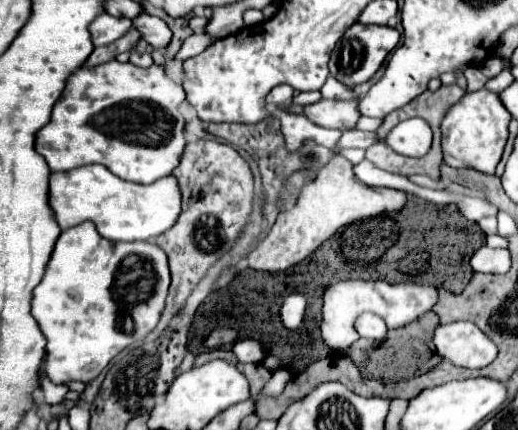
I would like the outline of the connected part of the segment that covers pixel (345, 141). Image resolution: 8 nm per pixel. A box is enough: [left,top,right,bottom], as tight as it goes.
[339,129,377,149]

